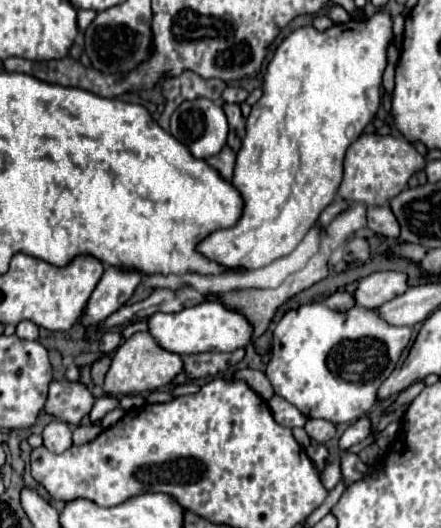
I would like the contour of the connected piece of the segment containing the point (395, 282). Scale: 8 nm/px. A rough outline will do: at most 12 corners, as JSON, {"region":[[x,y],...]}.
{"region":[[401,271],[359,281],[359,307],[375,309],[407,291]]}

